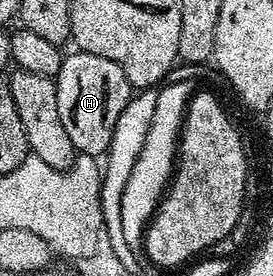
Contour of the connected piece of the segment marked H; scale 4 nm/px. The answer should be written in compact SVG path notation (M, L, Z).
M84 52L66 53L61 60L61 67L56 76L57 95L59 96L59 116L63 119L63 128L67 128L67 136L71 136L71 144L77 154L101 156L108 151L111 136L115 136L115 124L123 108L127 108L131 97L131 87L127 76L123 76L123 68L103 56Z

